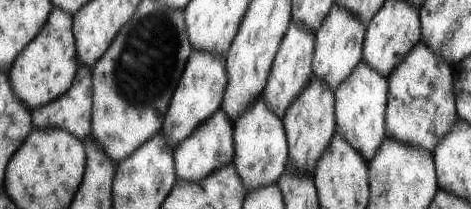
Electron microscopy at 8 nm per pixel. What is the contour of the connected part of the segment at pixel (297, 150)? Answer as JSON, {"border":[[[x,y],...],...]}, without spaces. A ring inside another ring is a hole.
{"border":[[[313,76],[313,79],[309,81],[309,85],[303,89],[303,93],[300,93],[299,97],[295,97],[295,101],[289,105],[289,109],[285,111],[285,117],[282,120],[289,148],[285,169],[289,167],[291,171],[299,171],[299,173],[305,173],[305,175],[314,175],[315,165],[319,163],[323,151],[327,149],[331,137],[335,135],[334,91],[329,89],[327,85],[323,85],[323,81],[319,81]]]}

